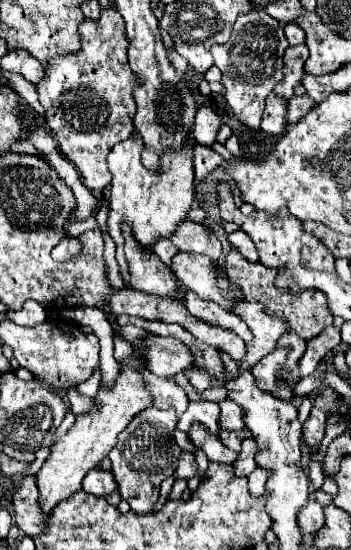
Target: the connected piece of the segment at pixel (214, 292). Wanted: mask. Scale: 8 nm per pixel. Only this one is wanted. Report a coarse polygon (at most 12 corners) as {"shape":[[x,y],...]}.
{"shape":[[179,253],[173,271],[189,291],[231,309],[217,285],[217,261]]}

